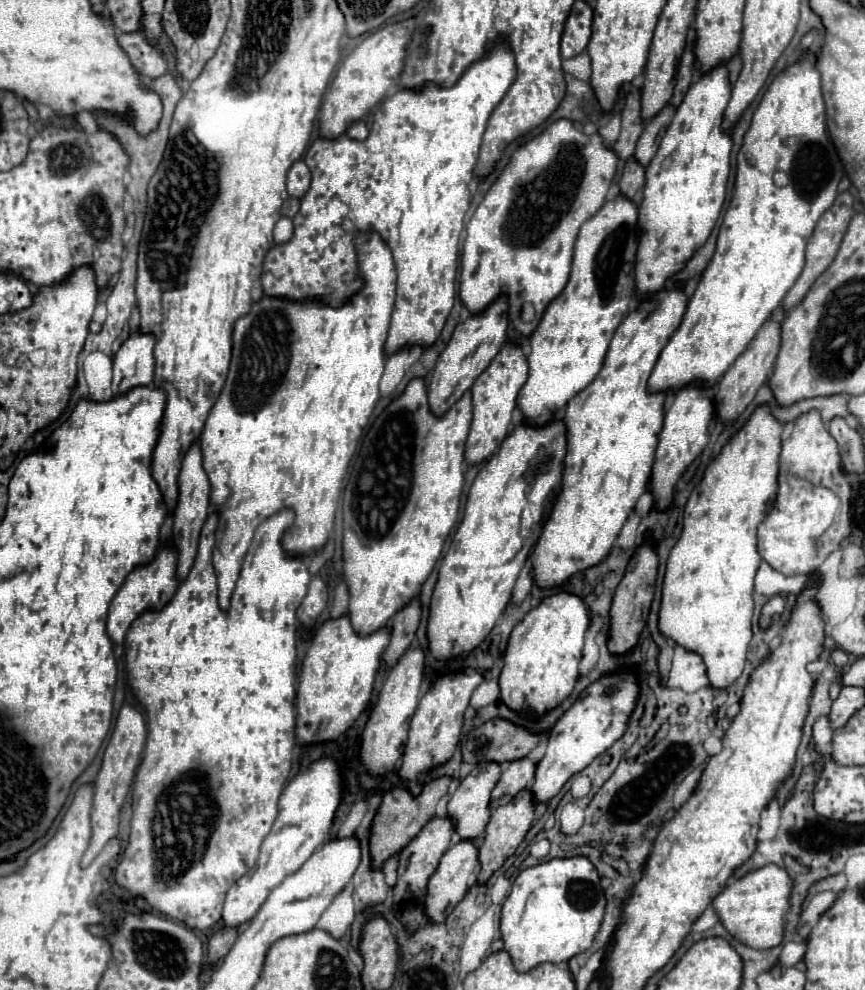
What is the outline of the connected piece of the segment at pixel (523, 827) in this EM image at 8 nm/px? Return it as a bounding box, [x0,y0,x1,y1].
[477,789,535,885]

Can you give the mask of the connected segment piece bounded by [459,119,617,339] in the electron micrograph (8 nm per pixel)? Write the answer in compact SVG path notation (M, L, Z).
M559 119L551 123L539 137L531 139L527 145L519 147L511 163L505 167L497 183L491 187L491 191L485 195L485 199L479 203L475 215L471 217L467 225L467 237L463 243L461 253L461 285L459 285L459 297L469 309L469 313L475 315L475 311L483 311L487 303L493 303L499 295L509 297L509 317L519 319L521 305L525 301L533 303L535 307L535 319L529 323L523 323L523 339L529 337L535 327L539 325L539 319L551 299L563 291L569 279L569 267L573 257L573 245L579 233L579 227L591 219L605 203L605 193L613 181L617 169L617 155L609 151L599 135L585 135L575 129L575 125L567 119Z

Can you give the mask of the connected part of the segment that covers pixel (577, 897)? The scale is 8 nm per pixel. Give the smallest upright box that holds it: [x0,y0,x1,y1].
[501,857,605,973]

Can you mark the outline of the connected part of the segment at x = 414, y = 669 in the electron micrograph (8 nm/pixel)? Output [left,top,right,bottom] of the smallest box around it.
[361,649,425,775]

